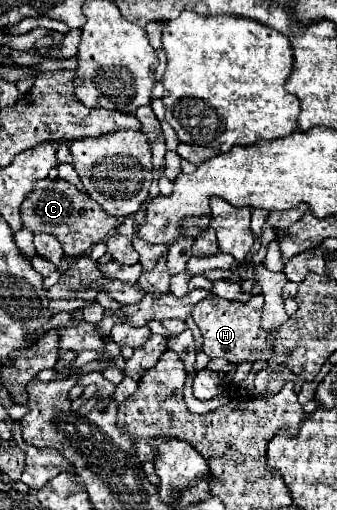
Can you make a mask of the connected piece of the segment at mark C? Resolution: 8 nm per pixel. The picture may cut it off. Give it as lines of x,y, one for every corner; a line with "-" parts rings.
44,179
38,181
36,187
32,187
30,195
22,201
20,207
20,219
22,227
30,229
32,233
48,233
54,235
64,249
64,255
70,259
76,259
84,255
92,245
104,241
120,223
102,207
98,207
96,201
92,201
88,195
80,193
72,183
62,179

